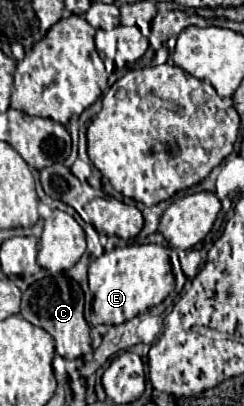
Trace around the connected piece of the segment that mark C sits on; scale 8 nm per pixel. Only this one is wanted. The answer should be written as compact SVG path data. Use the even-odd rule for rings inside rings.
M66 275L60 277L44 277L36 283L32 283L24 293L22 293L22 311L20 315L30 321L36 327L42 327L48 331L54 341L56 341L56 351L64 359L78 359L86 351L92 351L90 347L90 327L84 319L84 295L78 283L68 279Z

